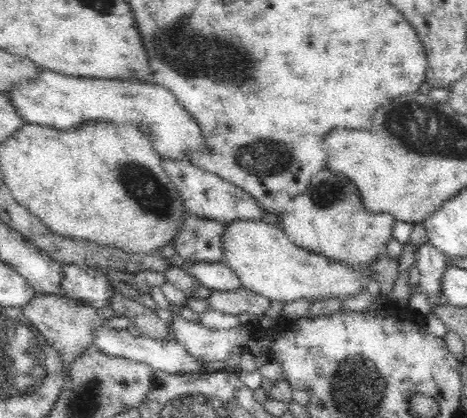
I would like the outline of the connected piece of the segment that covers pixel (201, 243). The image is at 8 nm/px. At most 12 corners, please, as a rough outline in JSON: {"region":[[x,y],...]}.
{"region":[[189,214],[174,250],[194,262],[223,262],[224,225]]}

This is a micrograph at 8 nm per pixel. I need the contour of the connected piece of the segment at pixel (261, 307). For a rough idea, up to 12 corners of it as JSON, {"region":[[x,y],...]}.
{"region":[[243,287],[212,291],[208,308],[238,316],[262,317],[271,300]]}

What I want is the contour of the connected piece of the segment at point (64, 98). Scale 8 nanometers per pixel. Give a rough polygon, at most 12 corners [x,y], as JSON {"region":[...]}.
{"region":[[50,69],[6,97],[26,123],[136,126],[162,158],[209,150],[174,96]]}

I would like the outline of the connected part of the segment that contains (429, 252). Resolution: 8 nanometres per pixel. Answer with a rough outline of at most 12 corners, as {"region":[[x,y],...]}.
{"region":[[429,240],[415,250],[419,288],[408,308],[423,318],[447,303],[440,279],[449,263]]}

